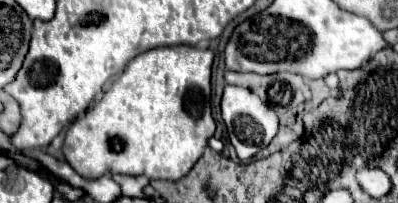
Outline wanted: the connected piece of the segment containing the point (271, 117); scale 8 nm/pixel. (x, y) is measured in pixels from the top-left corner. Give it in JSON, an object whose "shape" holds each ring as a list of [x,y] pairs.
{"shape":[[[225,86],[223,100],[221,100],[221,112],[223,112],[223,120],[225,120],[225,126],[227,126],[229,140],[235,146],[237,156],[243,162],[251,160],[261,148],[269,146],[269,142],[277,134],[277,126],[279,126],[277,114],[263,100],[259,100],[257,94],[253,94],[247,88],[241,88],[241,86]]]}

